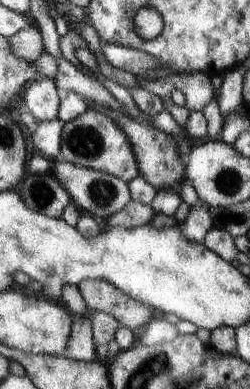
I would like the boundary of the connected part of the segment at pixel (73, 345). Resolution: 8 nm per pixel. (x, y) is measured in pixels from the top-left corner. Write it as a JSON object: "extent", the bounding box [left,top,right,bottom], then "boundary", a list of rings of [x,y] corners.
{"extent":[64,316,98,361],"boundary":[[[73,316],[72,321],[72,332],[64,355],[75,361],[98,361],[90,317]]]}

